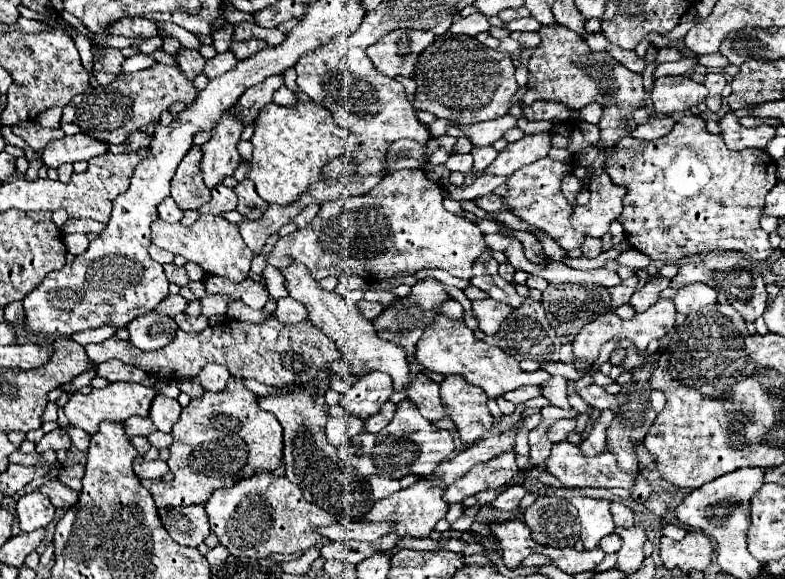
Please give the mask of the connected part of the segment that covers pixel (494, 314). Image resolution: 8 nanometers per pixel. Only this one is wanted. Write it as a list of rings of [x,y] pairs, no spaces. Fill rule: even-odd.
[[[484,299],[484,301],[472,301],[472,313],[478,319],[478,327],[482,333],[486,335],[494,335],[498,333],[500,325],[504,323],[504,319],[512,313],[514,309],[510,305],[498,303],[494,299]]]

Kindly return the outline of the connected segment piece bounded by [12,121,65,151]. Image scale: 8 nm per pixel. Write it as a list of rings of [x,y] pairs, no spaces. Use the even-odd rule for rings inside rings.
[[[26,121],[26,123],[18,123],[12,127],[12,131],[22,137],[34,151],[42,151],[48,141],[54,141],[54,139],[61,139],[65,136],[61,128],[59,129],[46,129],[46,127],[40,127],[38,123],[34,121]]]

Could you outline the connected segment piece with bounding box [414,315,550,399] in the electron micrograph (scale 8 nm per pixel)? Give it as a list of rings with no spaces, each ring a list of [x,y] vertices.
[[[438,315],[438,319],[434,319],[430,327],[426,327],[422,339],[418,341],[414,357],[418,357],[418,363],[422,363],[428,371],[442,373],[442,375],[462,375],[468,383],[480,387],[488,397],[494,399],[520,385],[540,385],[542,381],[550,379],[550,373],[542,369],[534,373],[522,371],[518,361],[506,355],[506,351],[474,339],[474,333],[466,327],[464,317],[450,319],[446,315]]]

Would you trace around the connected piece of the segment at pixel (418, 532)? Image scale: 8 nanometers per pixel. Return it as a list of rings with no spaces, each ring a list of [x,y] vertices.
[[[418,479],[412,487],[402,489],[394,495],[388,495],[386,499],[380,499],[374,503],[374,507],[362,515],[360,519],[352,519],[348,515],[336,515],[338,521],[372,521],[372,523],[380,523],[380,521],[390,521],[394,523],[394,531],[400,537],[412,537],[412,539],[426,539],[430,537],[430,533],[434,531],[434,525],[448,513],[448,505],[442,499],[444,487],[430,487],[426,483],[426,479]]]

